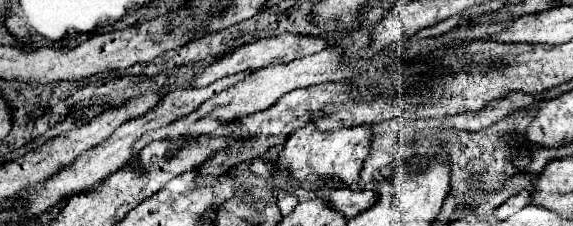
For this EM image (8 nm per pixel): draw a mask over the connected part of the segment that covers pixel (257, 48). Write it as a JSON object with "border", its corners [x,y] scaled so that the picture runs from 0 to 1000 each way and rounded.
{"border":[[[489,150],[489,159],[478,159],[478,168],[468,168],[468,177],[450,177],[443,195],[429,195],[429,204],[419,204],[412,212],[408,230],[394,239],[391,257],[377,265],[373,283],[366,283],[356,319],[342,327],[335,372],[339,389],[349,389],[349,381],[363,381],[391,336],[405,336],[405,327],[415,327],[415,319],[429,319],[429,310],[454,310],[454,301],[464,301],[471,283],[503,283],[517,257],[531,257],[531,248],[541,248],[541,239],[551,239],[558,230],[562,212],[569,212],[572,195],[562,177],[562,168],[541,168],[541,159],[517,159],[517,150]]]}

